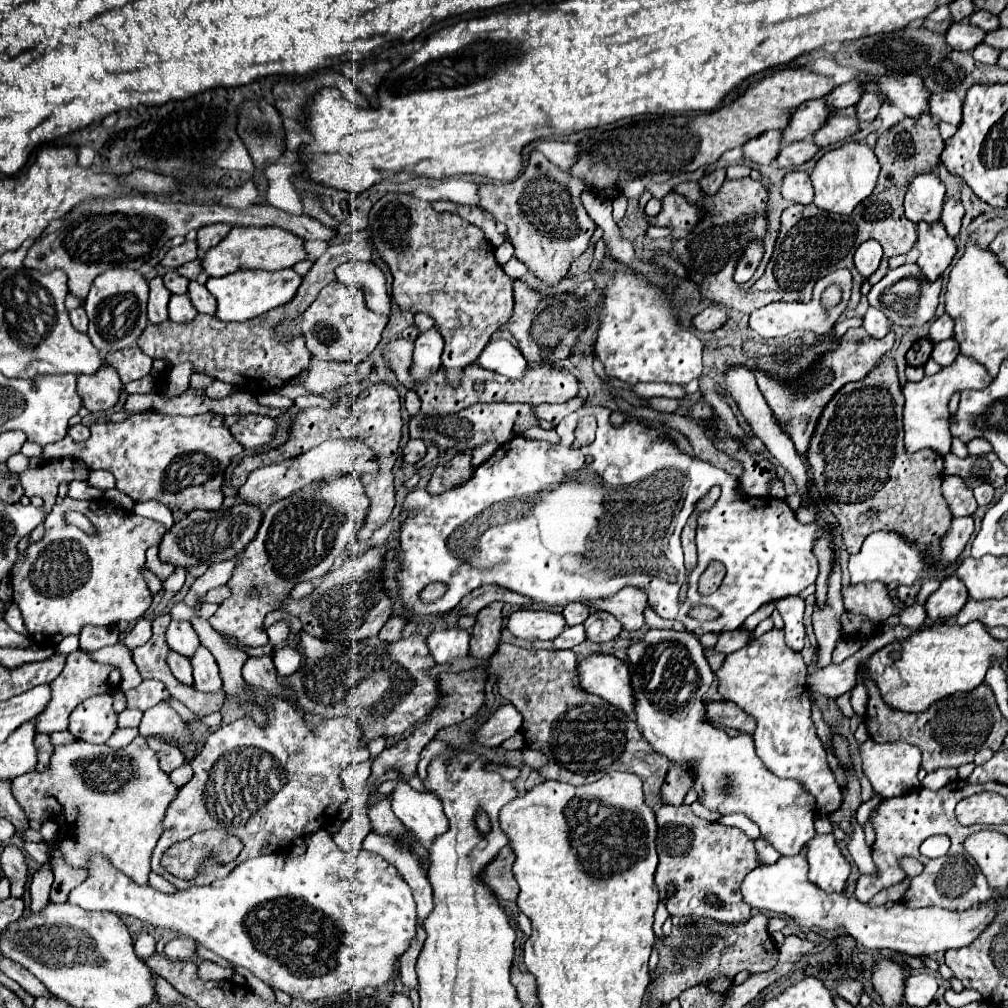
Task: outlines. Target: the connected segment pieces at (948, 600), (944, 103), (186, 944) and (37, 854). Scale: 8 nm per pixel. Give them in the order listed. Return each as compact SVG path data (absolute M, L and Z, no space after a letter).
M951 575L943 581L943 585L939 585L935 593L929 595L929 599L925 601L925 611L929 619L949 621L957 617L957 613L965 607L965 603L967 603L967 589L961 585L959 577Z
M941 91L933 93L929 101L931 115L937 117L939 121L947 121L951 125L961 123L961 99L957 97L955 91Z
M173 939L165 945L165 955L169 959L191 959L195 957L195 943L189 939Z
M25 843L25 849L37 863L49 861L49 847L45 843Z

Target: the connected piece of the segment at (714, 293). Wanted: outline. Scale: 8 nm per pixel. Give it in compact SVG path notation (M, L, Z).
M751 177L745 179L737 179L737 181L725 181L719 189L717 195L707 197L701 193L699 185L695 181L685 181L683 185L679 183L677 187L673 187L673 193L683 195L689 203L693 203L697 209L705 209L705 215L701 217L701 221L695 225L695 229L689 231L687 237L673 241L673 251L679 257L679 263L689 271L689 281L693 281L695 285L701 287L701 295L707 297L713 303L723 301L725 297L735 297L735 291L743 291L741 285L735 285L733 281L733 273L735 273L735 265L743 253L743 245L747 245L749 241L759 241L765 237L767 233L767 209L769 209L769 191L763 187L761 181L753 181Z

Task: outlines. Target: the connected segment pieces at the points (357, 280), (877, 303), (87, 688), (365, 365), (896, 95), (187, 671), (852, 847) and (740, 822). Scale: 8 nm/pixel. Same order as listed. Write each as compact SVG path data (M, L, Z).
M357 261L357 263L343 263L341 269L337 269L337 279L355 285L363 289L367 295L367 307L375 313L389 315L391 313L391 299L387 295L385 277L379 267L375 267L371 261Z
M907 263L889 271L879 283L871 287L867 297L869 303L879 311L883 311L891 323L901 327L923 327L935 315L939 303L939 291L941 291L941 279L929 283L915 263Z
M73 651L67 657L67 663L63 667L63 671L59 673L59 677L53 681L51 685L51 701L45 707L45 711L39 715L39 723L37 723L37 731L39 733L51 733L51 731L65 731L67 729L67 719L69 713L87 697L99 695L99 693L111 693L115 689L115 685L119 685L121 681L121 673L119 667L115 665L101 665L97 661L93 661L87 653L83 651Z
M311 361L305 369L299 385L309 393L321 393L327 389L337 389L341 385L359 383L371 371L371 361L361 363L339 363L339 361Z
M883 75L877 83L877 89L885 95L885 99L899 107L907 117L917 119L927 109L929 93L923 87L923 79L917 75L903 77L887 77Z
M171 651L169 657L167 657L167 663L169 663L169 669L173 673L173 677L177 681L181 681L183 685L193 685L193 675L191 675L191 663L187 657Z
M856 817L853 819L853 835L851 837L847 837L841 829L837 829L837 827L833 827L833 835L835 835L835 839L841 843L845 843L845 847L847 847L847 851L849 851L849 855L851 855L851 859L853 859L853 863L859 867L859 871L861 873L871 873L873 869L875 869L875 865L873 865L873 861L871 861L871 847L865 843L865 835L863 835L862 827L857 823Z
M742 813L722 816L717 822L725 826L739 827L752 840L756 840L760 836L757 824Z

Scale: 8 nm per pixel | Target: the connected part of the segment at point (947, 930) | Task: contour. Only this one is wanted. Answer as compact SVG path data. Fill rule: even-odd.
M806 847L799 855L781 857L773 865L759 865L755 871L747 873L741 883L741 895L747 905L755 911L771 911L783 917L795 919L801 927L819 927L819 929L837 929L843 927L845 933L853 935L867 949L891 949L907 955L929 957L933 953L945 953L947 949L961 949L971 945L991 921L999 915L1001 901L989 899L979 907L971 907L963 913L947 911L941 907L923 907L907 909L901 903L895 903L891 909L885 907L867 907L855 897L845 897L843 893L823 893L819 887L807 879Z

